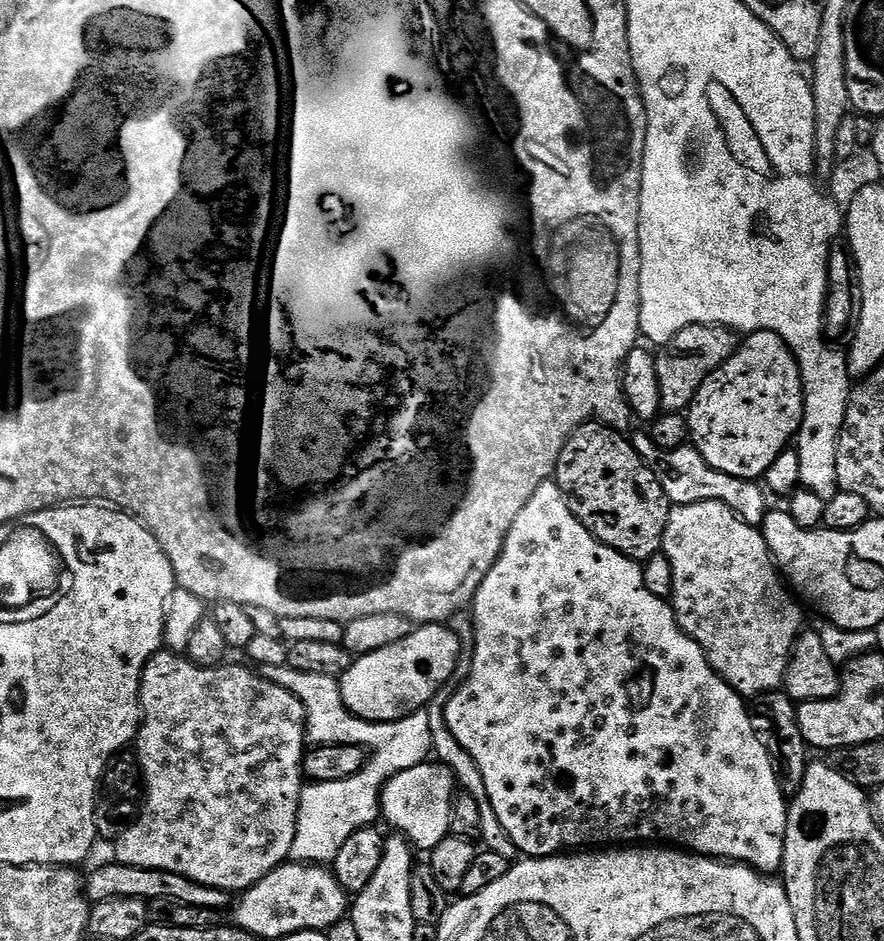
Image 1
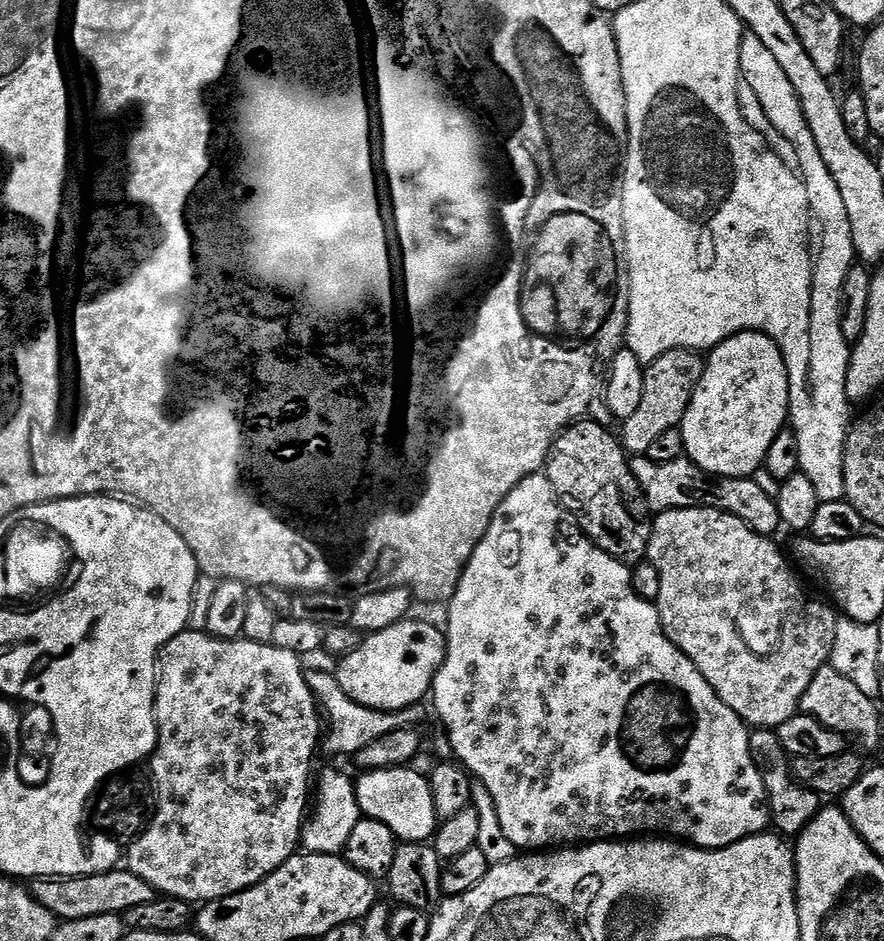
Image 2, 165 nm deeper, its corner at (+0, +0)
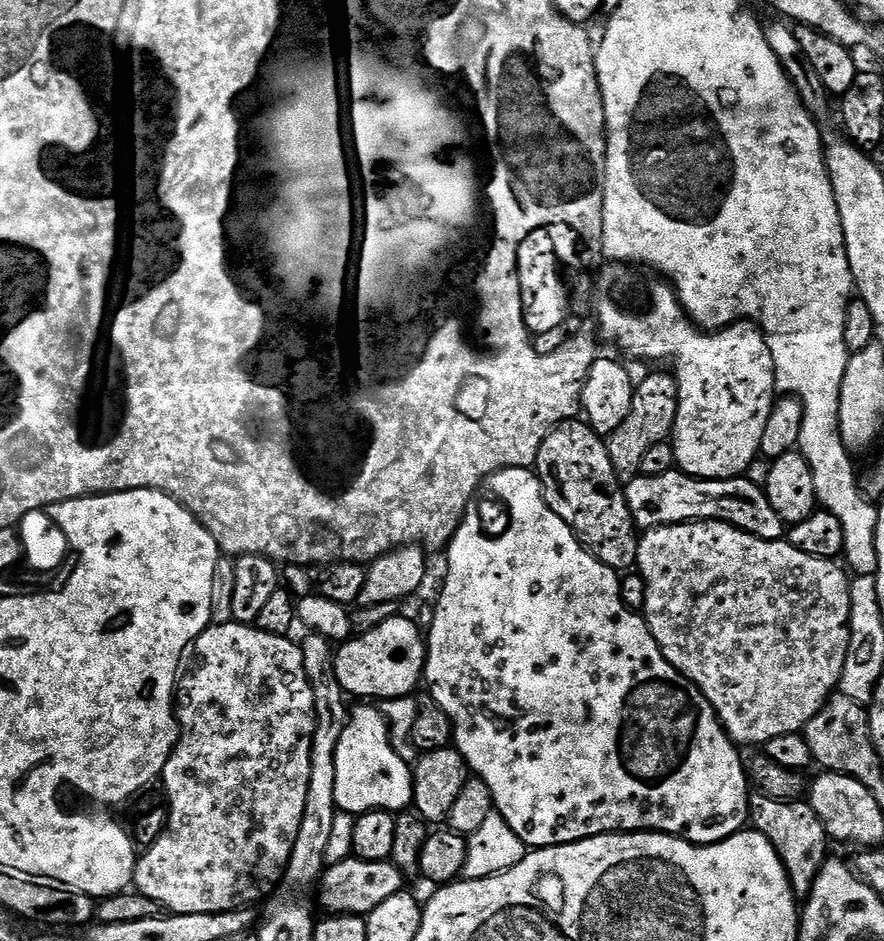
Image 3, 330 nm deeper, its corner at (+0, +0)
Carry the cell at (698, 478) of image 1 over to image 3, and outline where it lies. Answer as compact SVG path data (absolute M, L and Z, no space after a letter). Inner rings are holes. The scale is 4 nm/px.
M673 470L657 476L634 476L627 481L624 497L630 506L637 529L647 530L667 524L687 524L689 520L724 520L743 532L763 540L783 540L786 525L770 506L770 498L759 483L749 478L731 480L699 480L684 472Z

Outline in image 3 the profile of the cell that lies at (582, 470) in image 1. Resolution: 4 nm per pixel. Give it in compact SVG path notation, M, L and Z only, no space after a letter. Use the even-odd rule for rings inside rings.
M573 418L553 428L538 450L534 471L544 487L544 501L568 523L569 529L576 533L580 543L598 557L606 566L617 570L628 570L635 565L640 536L636 523L632 520L630 506L624 497L625 485L610 462L607 443L583 419Z

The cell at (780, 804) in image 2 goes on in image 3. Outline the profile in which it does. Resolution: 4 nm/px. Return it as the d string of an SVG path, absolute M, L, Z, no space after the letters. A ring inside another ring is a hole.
M756 794L750 800L750 824L774 846L782 858L792 890L797 897L807 898L812 895L812 887L822 870L824 861L829 859L828 844L830 838L818 818L812 805L799 800L775 800L763 794Z

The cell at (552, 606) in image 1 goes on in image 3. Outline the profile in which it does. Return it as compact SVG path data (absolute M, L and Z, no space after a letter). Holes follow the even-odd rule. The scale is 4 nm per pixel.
M503 468L502 471L495 472L490 477L490 484L496 487L501 502L508 507L508 516L512 521L509 522L508 529L501 536L487 536L484 533L484 524L480 521L479 514L476 513L476 510L470 510L464 515L464 519L460 522L460 528L452 536L452 541L446 546L448 573L444 576L444 589L440 592L440 601L437 602L436 613L432 616L432 629L426 632L426 659L423 679L426 684L428 680L427 691L434 698L434 702L438 702L438 706L442 706L442 710L446 710L446 714L452 723L454 747L467 762L471 775L477 780L486 782L486 786L490 786L495 811L506 822L506 826L510 826L510 830L514 830L514 834L518 834L518 838L524 843L525 849L528 850L553 848L559 844L573 844L591 836L606 836L613 832L662 832L665 836L678 836L689 840L691 844L717 844L726 838L730 838L735 832L741 831L750 820L750 776L746 771L745 761L744 764L740 761L741 749L728 737L715 708L700 693L698 686L694 686L694 682L690 682L685 678L677 668L670 666L670 662L662 654L654 634L648 629L648 623L645 622L643 615L639 611L625 606L620 593L621 577L618 575L617 569L606 566L598 557L588 551L580 543L576 533L569 529L568 523L562 518L558 518L558 514L554 514L554 510L550 510L550 506L544 501L544 487L540 485L540 478L535 471L527 468Z

